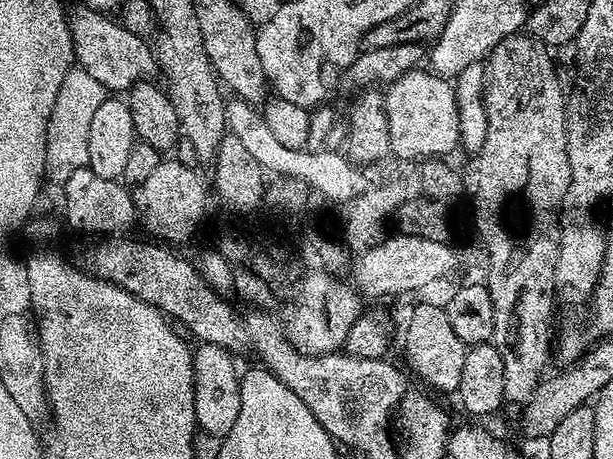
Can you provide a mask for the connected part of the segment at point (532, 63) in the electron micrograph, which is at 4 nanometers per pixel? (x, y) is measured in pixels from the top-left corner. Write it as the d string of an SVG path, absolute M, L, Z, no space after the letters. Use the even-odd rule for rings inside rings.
M516 33L508 36L489 53L486 62L486 83L484 90L484 105L488 129L486 142L482 142L482 150L475 153L472 164L472 184L470 180L470 196L472 192L472 220L476 223L476 232L488 251L488 280L486 287L494 302L494 330L490 343L502 354L502 378L506 381L504 399L510 405L523 406L536 393L536 388L545 379L544 367L548 364L548 351L554 348L554 332L552 336L552 315L556 312L556 296L558 300L558 285L556 283L556 267L558 266L558 250L560 249L560 207L562 198L566 198L566 190L570 190L570 154L568 153L568 117L566 115L566 91L558 78L551 51L547 45L532 39L531 35Z

